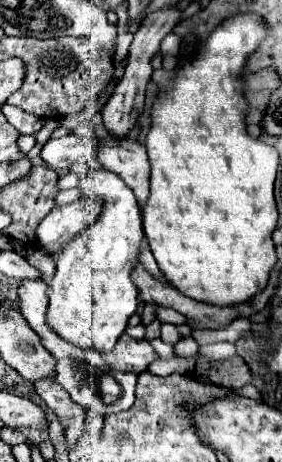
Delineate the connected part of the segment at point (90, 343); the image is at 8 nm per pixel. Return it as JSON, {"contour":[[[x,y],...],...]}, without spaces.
{"contour":[[[107,169],[91,171],[85,179],[81,179],[81,197],[101,197],[105,211],[97,223],[61,249],[57,271],[51,287],[47,289],[47,325],[67,343],[105,353],[115,347],[129,317],[139,305],[131,271],[137,263],[139,243],[143,241],[141,211],[133,191],[119,175]]]}

